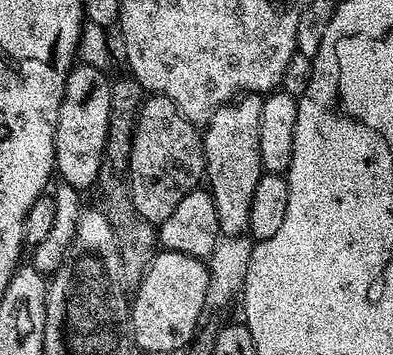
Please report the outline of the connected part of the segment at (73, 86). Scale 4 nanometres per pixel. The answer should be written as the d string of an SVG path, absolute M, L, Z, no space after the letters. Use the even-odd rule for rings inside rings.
M88 64L74 65L67 76L63 100L59 104L57 127L53 133L53 143L55 144L53 161L56 173L59 175L60 181L71 184L76 190L82 192L88 191L88 186L90 189L96 183L101 161L105 155L107 128L109 127L109 117L111 116L111 78L110 75L105 75L105 72L99 66L90 66Z

